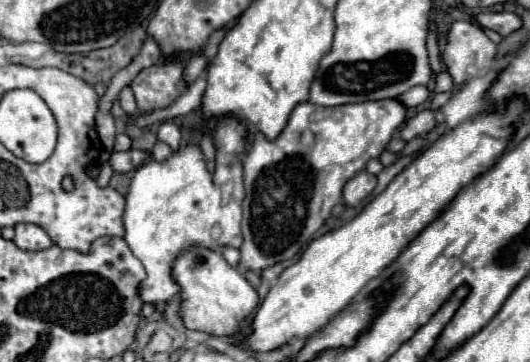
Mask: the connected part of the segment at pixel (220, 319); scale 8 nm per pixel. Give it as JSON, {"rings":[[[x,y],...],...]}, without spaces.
{"rings":[[[192,249],[190,253],[182,253],[174,263],[174,277],[182,287],[180,315],[188,329],[216,337],[232,337],[260,303],[256,289],[246,281],[244,273],[230,267],[218,251]]]}

